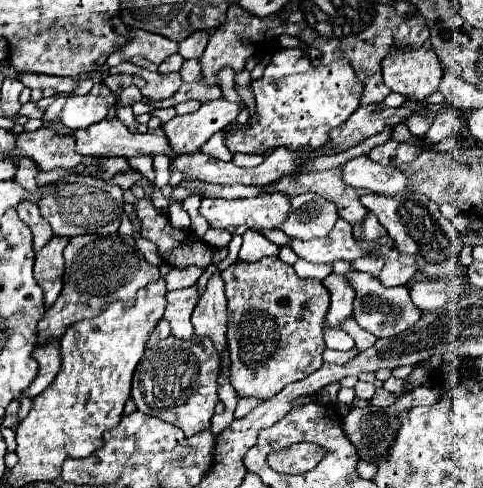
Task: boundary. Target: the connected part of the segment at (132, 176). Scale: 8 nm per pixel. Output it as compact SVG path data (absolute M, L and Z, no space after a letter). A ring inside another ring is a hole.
M129 168L129 170L125 170L125 172L115 174L115 178L111 180L111 184L119 186L121 190L127 190L127 188L131 188L135 182L139 182L141 178L143 178L143 176L141 176L135 168Z

